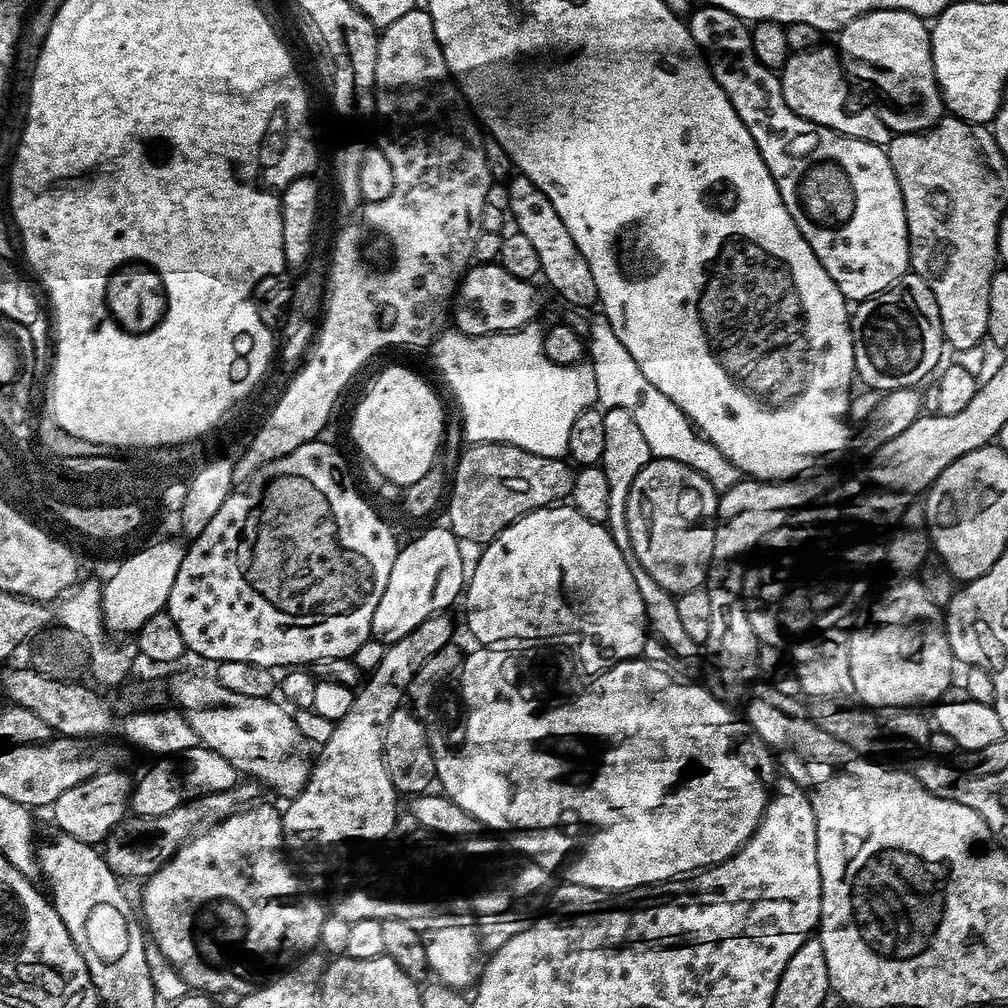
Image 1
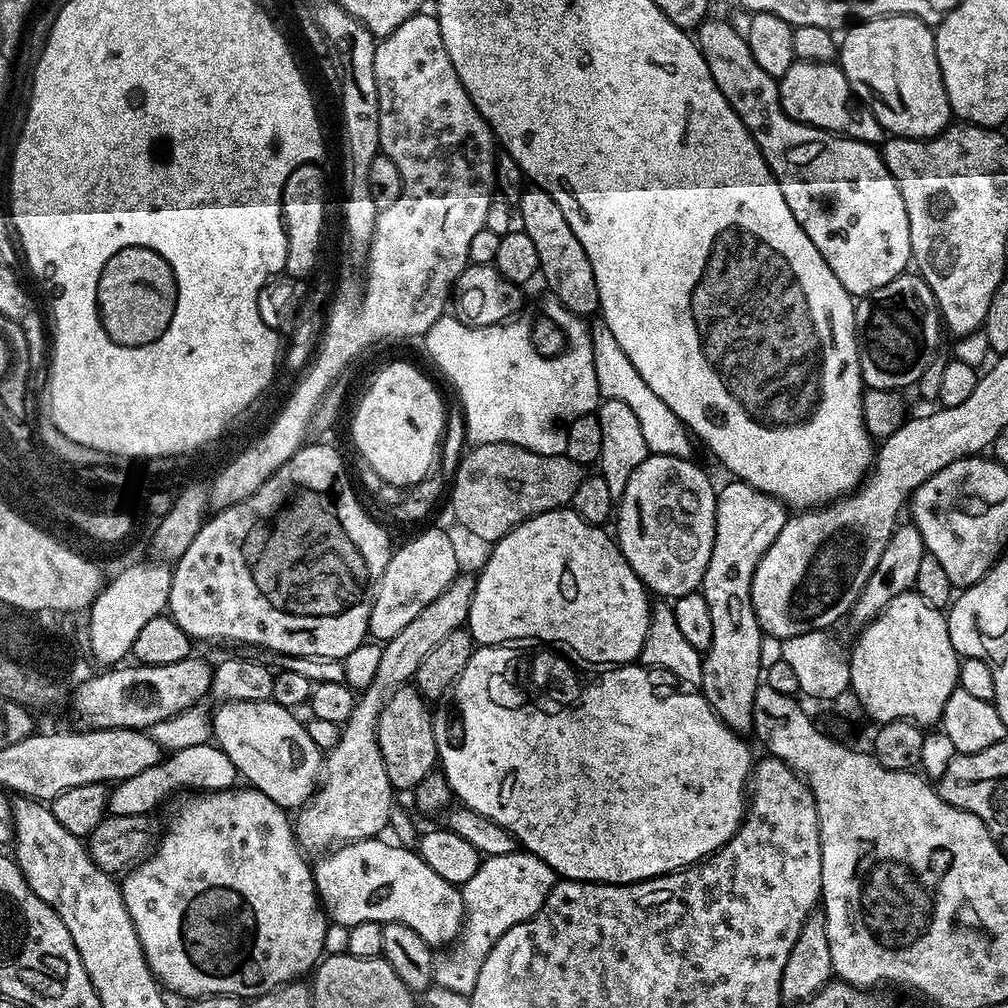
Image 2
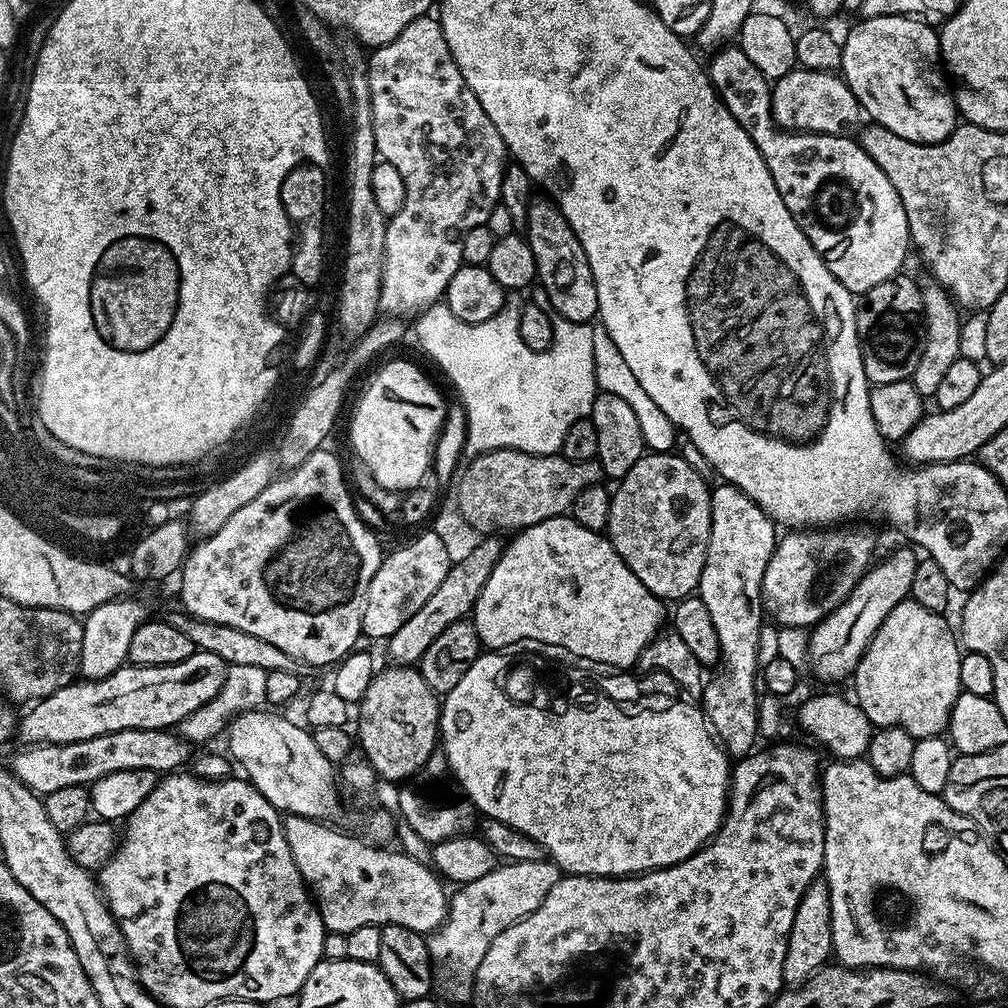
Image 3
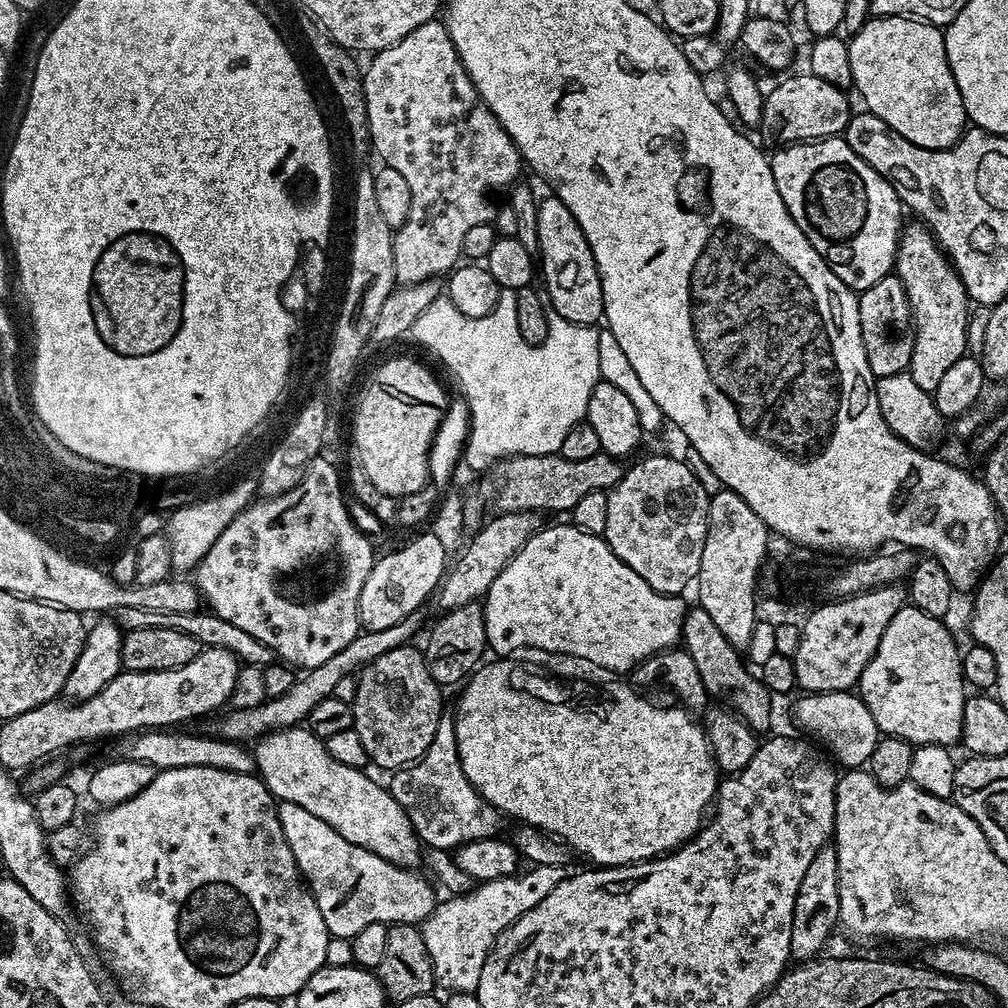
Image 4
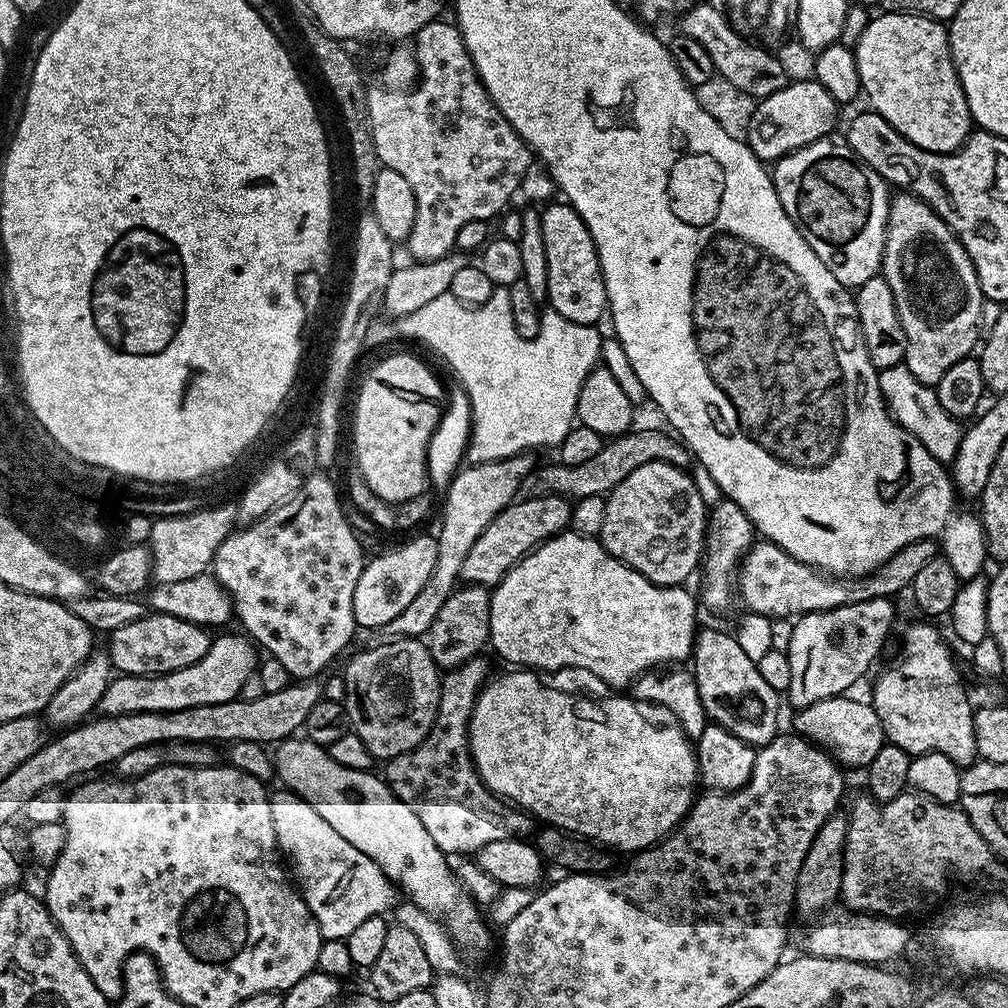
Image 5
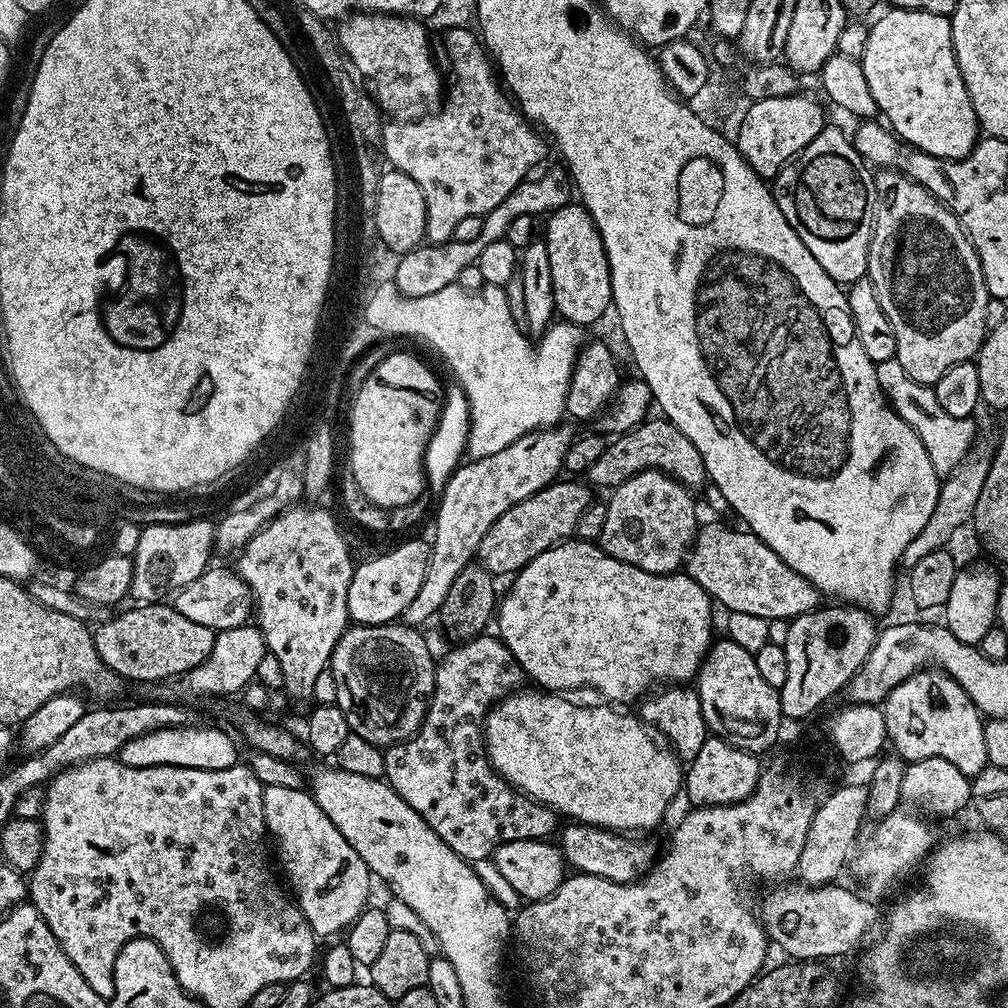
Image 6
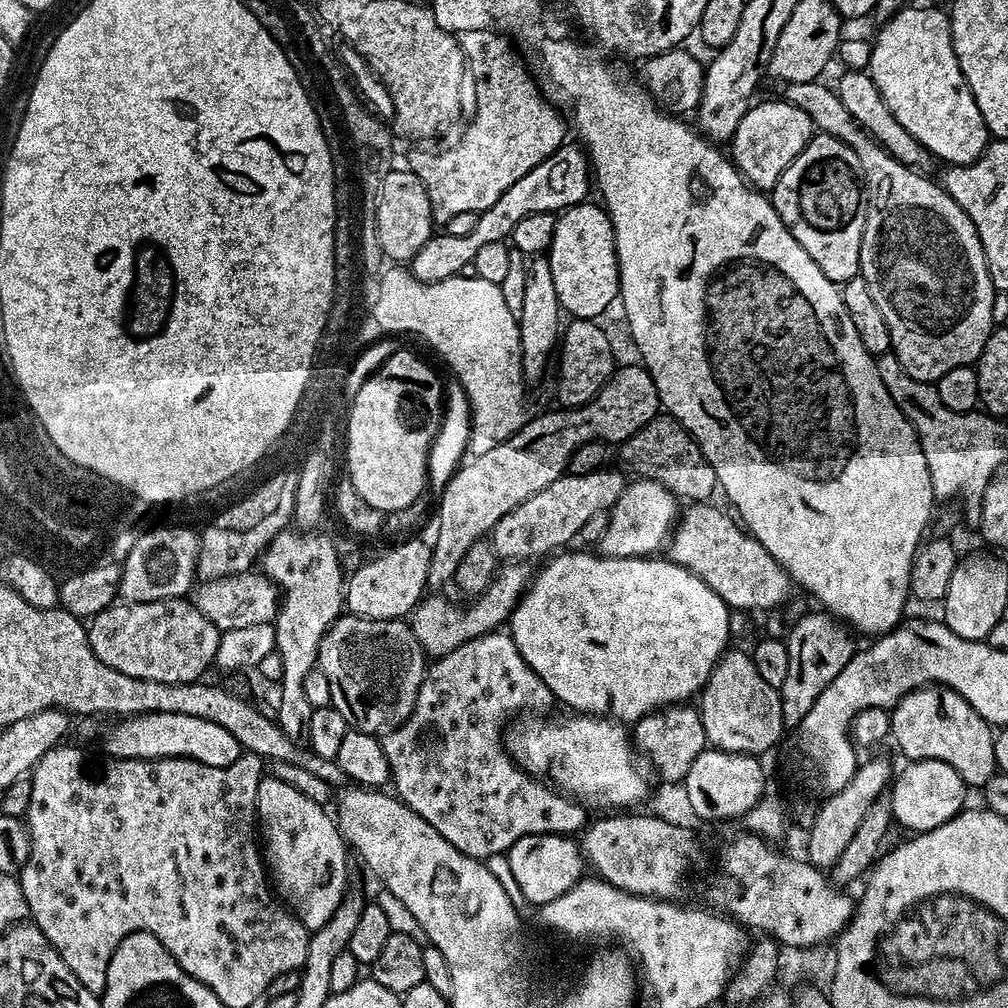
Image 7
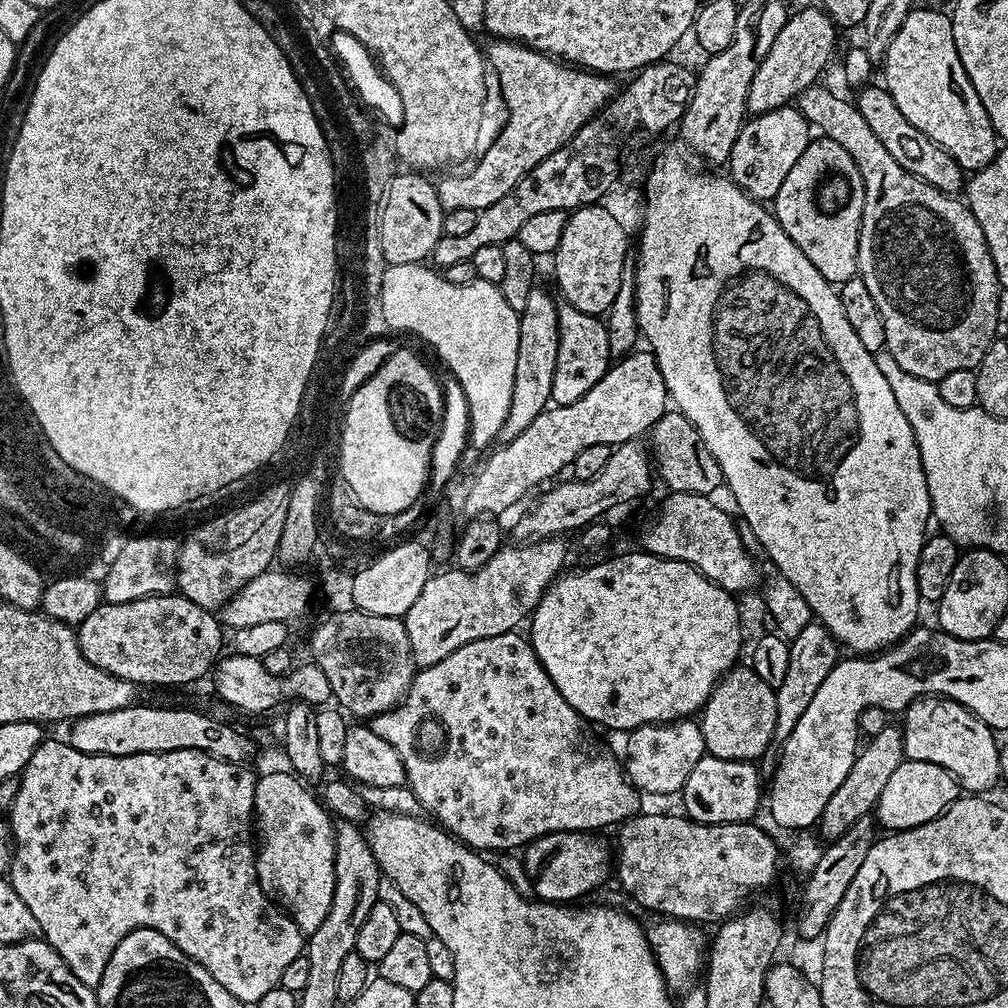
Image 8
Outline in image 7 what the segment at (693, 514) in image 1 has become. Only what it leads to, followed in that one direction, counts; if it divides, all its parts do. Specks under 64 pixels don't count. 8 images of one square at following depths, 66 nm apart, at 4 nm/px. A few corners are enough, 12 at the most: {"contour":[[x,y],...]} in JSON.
{"contour":[[656,480],[625,483],[599,551],[652,558],[678,523]]}

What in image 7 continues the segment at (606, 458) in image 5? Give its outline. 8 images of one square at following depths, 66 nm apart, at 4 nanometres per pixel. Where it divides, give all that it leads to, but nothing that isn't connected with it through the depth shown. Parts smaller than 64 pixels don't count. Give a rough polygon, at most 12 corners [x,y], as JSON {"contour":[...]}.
{"contour":[[673,416],[619,445],[629,473],[704,502],[714,466]]}

